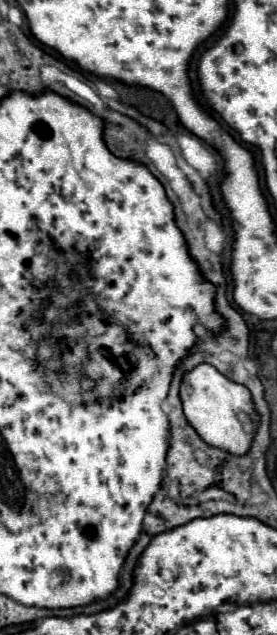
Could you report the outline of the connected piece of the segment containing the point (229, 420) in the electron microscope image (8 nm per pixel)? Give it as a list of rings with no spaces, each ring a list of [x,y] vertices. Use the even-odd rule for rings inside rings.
[[[202,362],[182,376],[180,400],[186,420],[206,444],[230,454],[246,454],[250,438],[254,438],[254,430],[258,428],[258,418],[254,418],[254,406],[250,406],[250,390],[246,390],[246,386],[228,380],[212,364]]]

